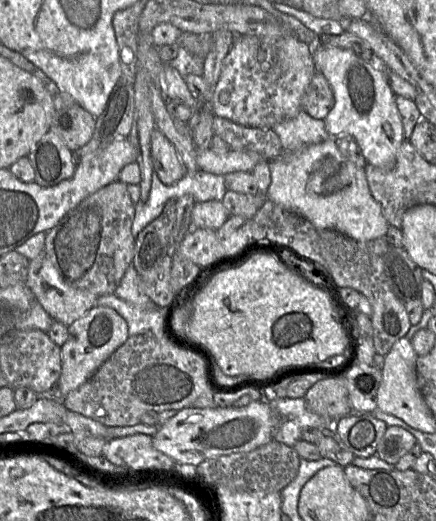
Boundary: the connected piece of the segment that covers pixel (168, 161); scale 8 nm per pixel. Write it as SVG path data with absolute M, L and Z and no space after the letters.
M158 128L151 133L150 150L154 172L165 185L172 185L186 176L186 166L176 148Z

